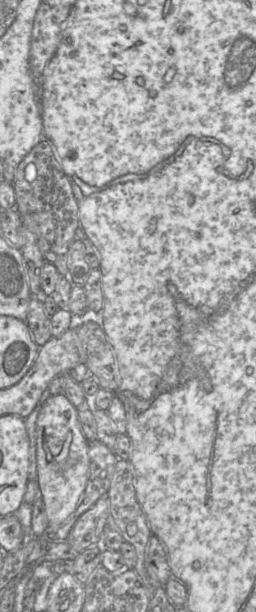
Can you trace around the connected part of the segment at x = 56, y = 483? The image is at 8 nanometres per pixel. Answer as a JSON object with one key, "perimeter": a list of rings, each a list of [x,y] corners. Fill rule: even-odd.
{"perimeter":[[[64,394],[51,395],[44,402],[36,421],[36,479],[49,526],[60,526],[79,504],[89,477],[88,442],[82,433],[76,407]]]}

